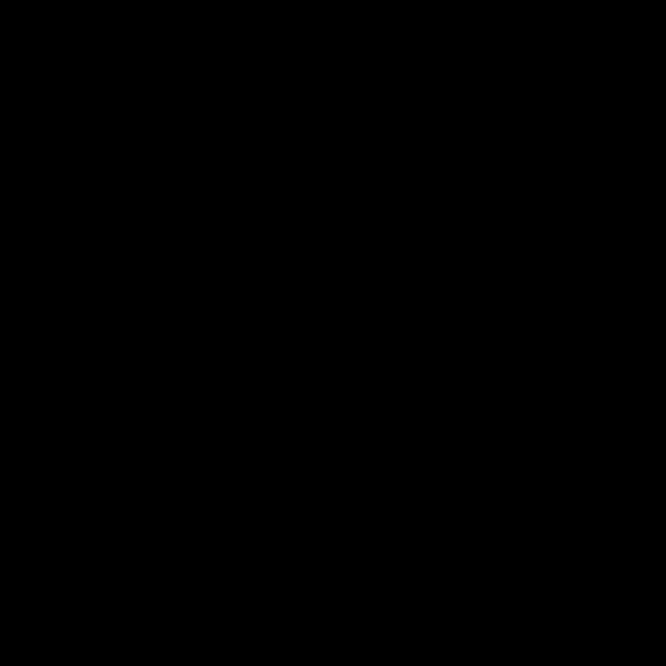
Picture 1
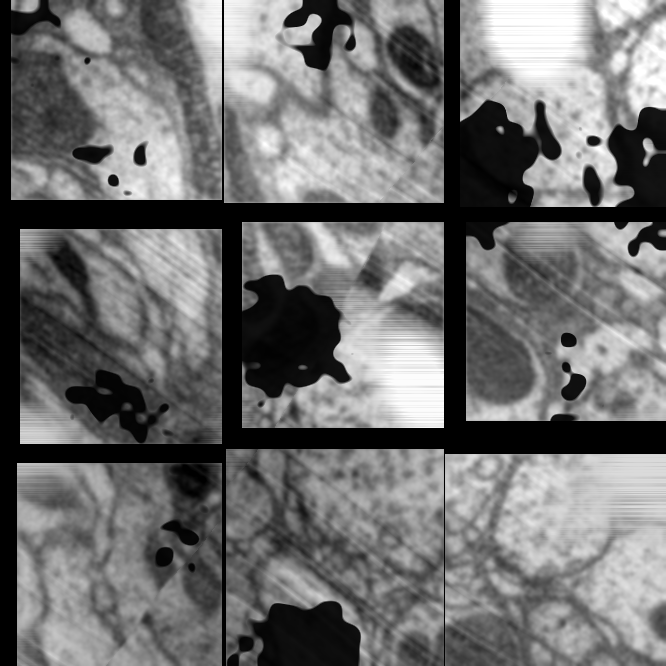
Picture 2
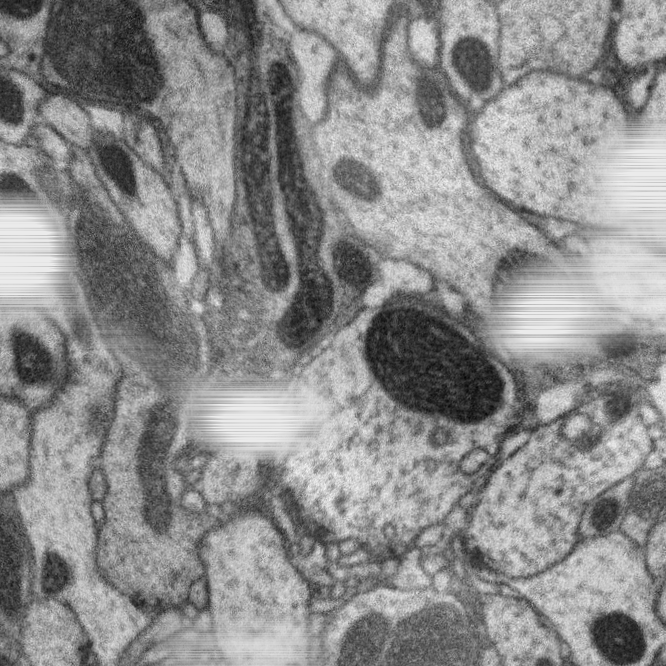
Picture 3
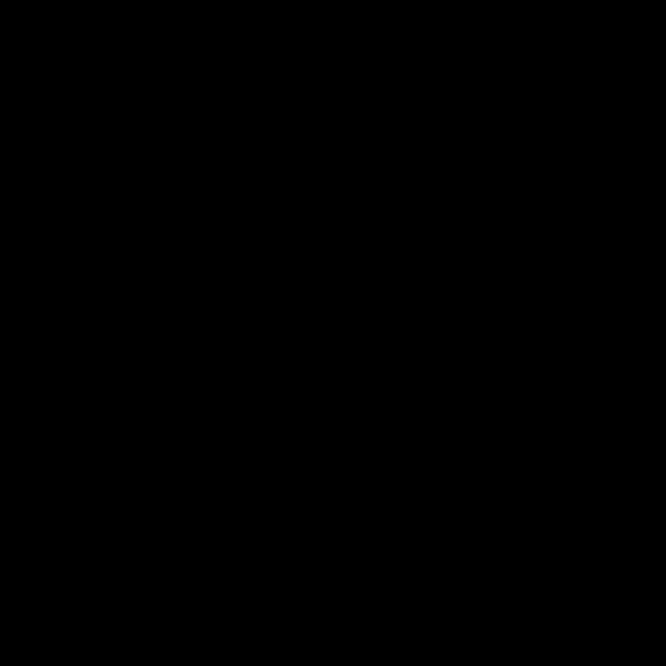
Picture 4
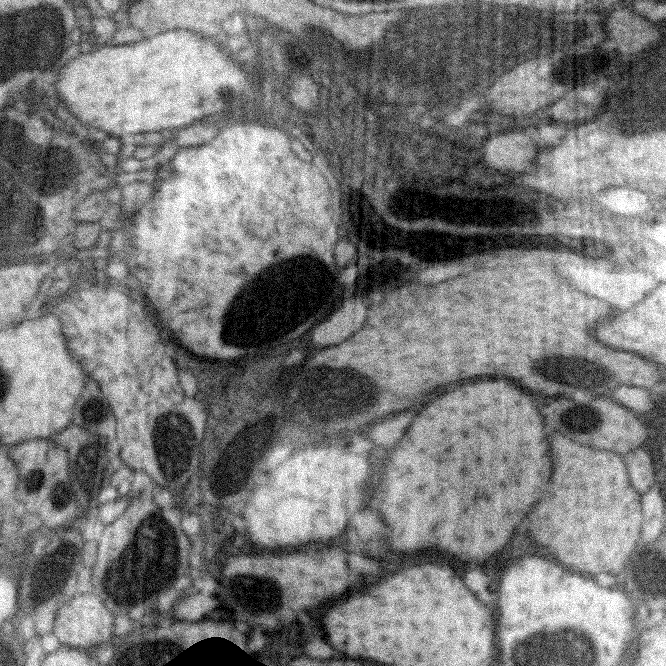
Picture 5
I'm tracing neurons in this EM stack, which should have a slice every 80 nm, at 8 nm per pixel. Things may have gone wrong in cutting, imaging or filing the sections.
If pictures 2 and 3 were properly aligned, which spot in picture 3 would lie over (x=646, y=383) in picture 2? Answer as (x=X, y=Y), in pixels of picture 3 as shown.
(x=622, y=420)

